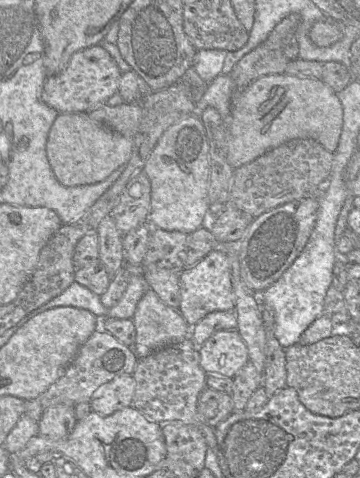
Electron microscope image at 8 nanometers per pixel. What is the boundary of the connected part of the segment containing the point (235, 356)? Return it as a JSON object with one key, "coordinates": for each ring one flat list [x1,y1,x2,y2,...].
{"coordinates":[[219,330,199,348,200,365,206,374,233,378,249,361,246,344,236,330]]}

